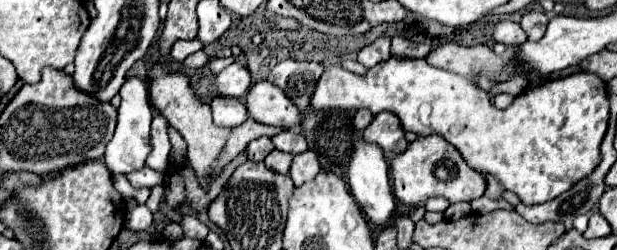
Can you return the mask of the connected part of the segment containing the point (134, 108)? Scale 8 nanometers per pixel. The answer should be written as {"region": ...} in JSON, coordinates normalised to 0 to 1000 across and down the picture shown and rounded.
{"region":[[[207,304],[194,352],[194,384],[198,384],[198,416],[191,432],[191,504],[169,616],[169,656],[178,680],[178,696],[211,696],[230,680],[237,664],[240,616],[246,608],[246,552],[243,552],[246,424],[240,400],[237,336],[227,312]]]}

